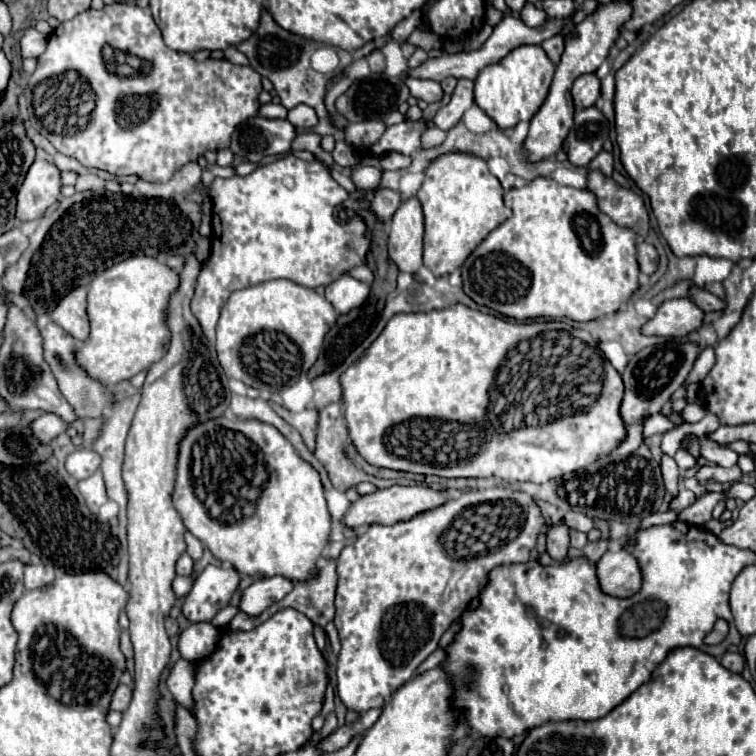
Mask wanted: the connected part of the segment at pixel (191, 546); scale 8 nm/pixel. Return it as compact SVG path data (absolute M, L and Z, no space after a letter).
M189 531L185 533L185 543L187 543L187 555L189 555L193 561L199 561L201 555L203 555L203 543L201 543L195 535L191 535Z

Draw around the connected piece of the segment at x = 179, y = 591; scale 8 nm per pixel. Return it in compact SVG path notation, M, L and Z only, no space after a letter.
M177 577L175 581L173 581L173 591L175 591L175 595L177 597L183 597L183 595L187 595L187 591L191 589L191 577Z

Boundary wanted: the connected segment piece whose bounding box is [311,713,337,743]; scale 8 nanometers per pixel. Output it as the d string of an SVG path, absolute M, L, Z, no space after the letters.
M329 713L329 715L325 715L325 723L323 723L323 729L321 729L319 733L313 733L313 739L311 739L311 743L319 741L321 737L329 735L329 733L331 733L331 731L335 731L335 729L337 729L337 717L335 717L335 713Z

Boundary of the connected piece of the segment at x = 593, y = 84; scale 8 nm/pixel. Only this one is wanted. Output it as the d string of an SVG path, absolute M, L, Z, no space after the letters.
M593 73L581 75L573 83L573 103L575 103L577 111L593 107L595 101L599 99L599 95L601 95L601 83L599 83L597 75L593 75Z

